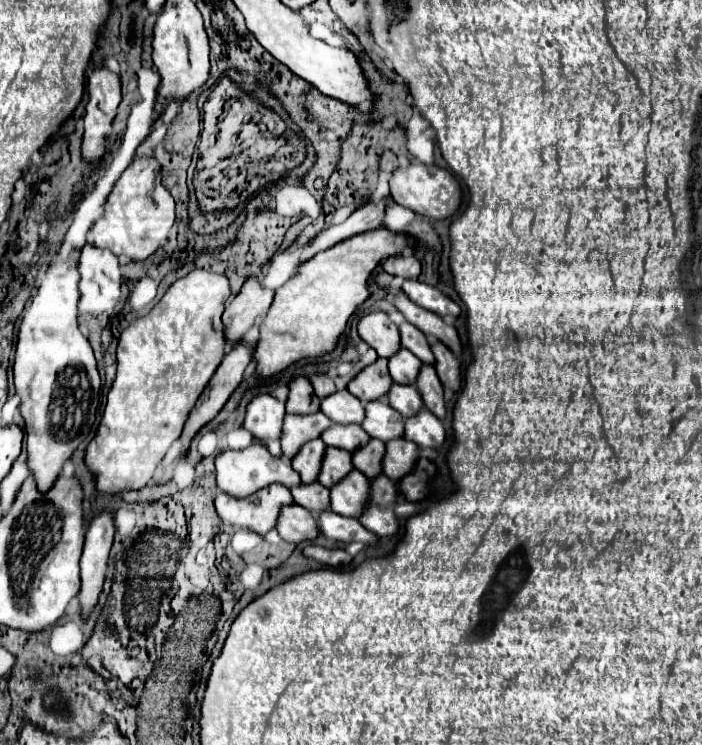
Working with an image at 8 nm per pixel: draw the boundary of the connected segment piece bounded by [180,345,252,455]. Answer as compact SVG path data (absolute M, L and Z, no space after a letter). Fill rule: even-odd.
M236 345L222 359L220 367L216 369L216 373L212 375L212 379L208 383L208 389L204 389L204 395L200 395L200 401L194 403L188 423L184 423L184 431L180 435L180 443L182 443L180 453L182 455L188 453L192 437L220 413L220 409L224 407L224 403L228 401L232 391L240 385L242 373L250 361L252 361L252 349L246 349L244 345Z

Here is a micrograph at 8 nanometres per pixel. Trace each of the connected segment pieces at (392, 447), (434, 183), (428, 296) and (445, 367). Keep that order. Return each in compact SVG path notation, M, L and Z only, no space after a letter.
M396 439L386 445L386 457L384 457L384 475L388 475L392 481L400 481L400 475L406 475L412 471L418 459L418 445L406 439Z
M410 163L404 169L396 169L390 177L390 193L398 205L436 221L452 217L462 203L462 187L458 179L450 171L440 169L436 165Z
M406 279L402 283L402 291L406 293L406 297L416 303L418 307L426 309L426 311L432 311L440 317L458 317L460 315L460 307L450 301L446 295L442 295L436 287L430 287L430 285L424 285L416 279Z
M432 341L432 351L436 357L436 371L440 381L450 387L452 391L460 389L462 383L462 375L460 375L460 361L454 357L454 353L440 341Z

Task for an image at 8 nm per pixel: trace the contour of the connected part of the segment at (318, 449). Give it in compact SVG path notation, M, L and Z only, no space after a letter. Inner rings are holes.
M314 439L306 443L300 449L300 453L294 457L292 467L298 471L302 483L314 483L318 479L320 459L324 459L324 451L326 451L326 445L322 443L322 439Z

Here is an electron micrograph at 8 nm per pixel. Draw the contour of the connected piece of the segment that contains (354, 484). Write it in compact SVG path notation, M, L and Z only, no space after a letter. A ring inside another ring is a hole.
M354 469L346 479L330 489L330 495L330 509L334 513L360 519L360 511L364 511L364 503L368 503L368 479Z

